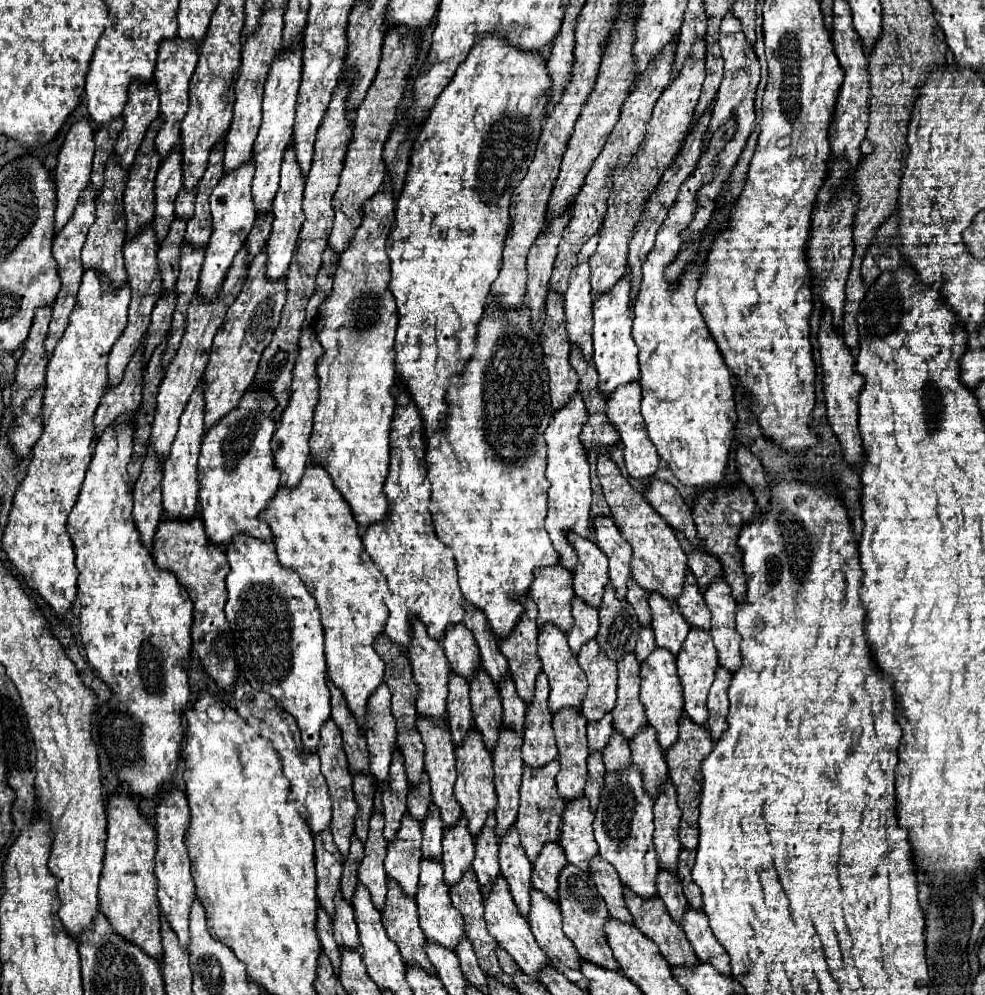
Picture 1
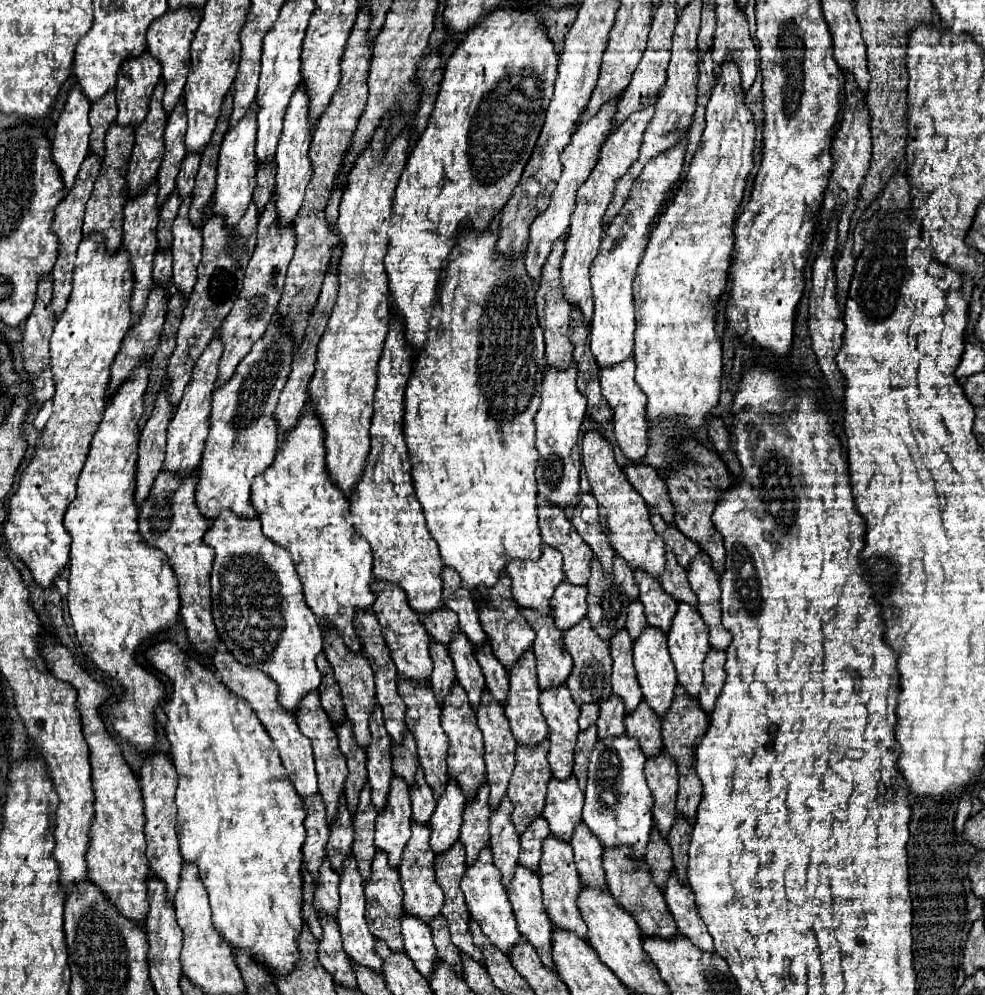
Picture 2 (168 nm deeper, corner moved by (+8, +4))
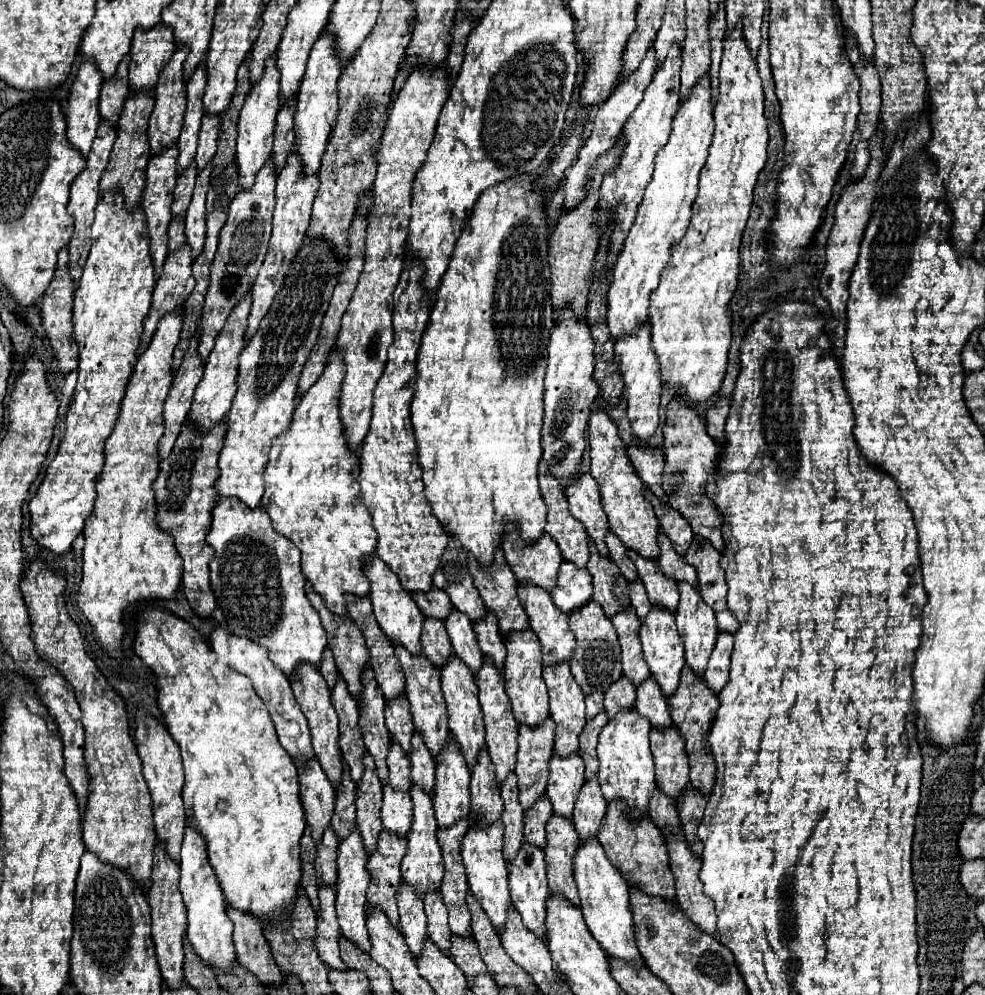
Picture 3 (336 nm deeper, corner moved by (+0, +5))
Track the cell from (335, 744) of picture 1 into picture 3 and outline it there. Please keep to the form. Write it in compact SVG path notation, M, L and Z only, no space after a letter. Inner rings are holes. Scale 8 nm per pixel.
M299 663L299 671L295 671L295 679L291 681L295 699L303 711L303 715L307 717L309 723L309 731L311 731L311 743L313 743L313 751L317 761L321 763L323 771L327 773L327 777L331 779L331 783L339 783L341 781L341 751L339 751L339 727L337 727L337 713L331 705L331 691L325 683L325 679L321 677L317 667L311 667L309 663Z

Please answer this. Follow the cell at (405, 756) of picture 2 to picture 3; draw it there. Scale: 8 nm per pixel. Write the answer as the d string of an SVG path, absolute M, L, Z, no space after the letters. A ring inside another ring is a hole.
M405 693L387 701L385 723L387 723L387 729L391 733L391 739L397 741L405 749L405 753L409 753L415 727L413 727L413 721L411 721L411 715L409 715L409 701L407 701Z

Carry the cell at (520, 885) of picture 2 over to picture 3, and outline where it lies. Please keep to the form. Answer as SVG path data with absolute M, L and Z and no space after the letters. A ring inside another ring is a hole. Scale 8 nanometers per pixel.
M523 843L519 849L517 857L509 863L509 889L511 889L511 899L515 909L521 913L523 923L541 939L545 939L545 901L549 895L547 887L547 877L545 877L545 859L543 859L543 849Z

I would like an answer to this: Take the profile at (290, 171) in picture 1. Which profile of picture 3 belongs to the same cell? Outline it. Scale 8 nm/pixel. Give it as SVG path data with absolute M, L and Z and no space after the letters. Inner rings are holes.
M323 31L319 39L315 41L309 61L307 61L307 71L303 75L303 81L299 85L299 97L297 97L297 111L295 111L295 139L297 139L297 151L303 163L305 175L313 175L319 171L323 151L329 141L329 133L335 125L337 119L337 81L341 75L341 63L335 59L335 39Z

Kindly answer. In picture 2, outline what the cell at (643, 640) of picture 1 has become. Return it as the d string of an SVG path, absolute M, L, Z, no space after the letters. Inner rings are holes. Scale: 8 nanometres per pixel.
M639 600L629 604L629 614L627 614L627 624L625 624L631 640L635 640L637 636L641 636L641 632L647 628L645 622L645 612L643 612L643 604Z

